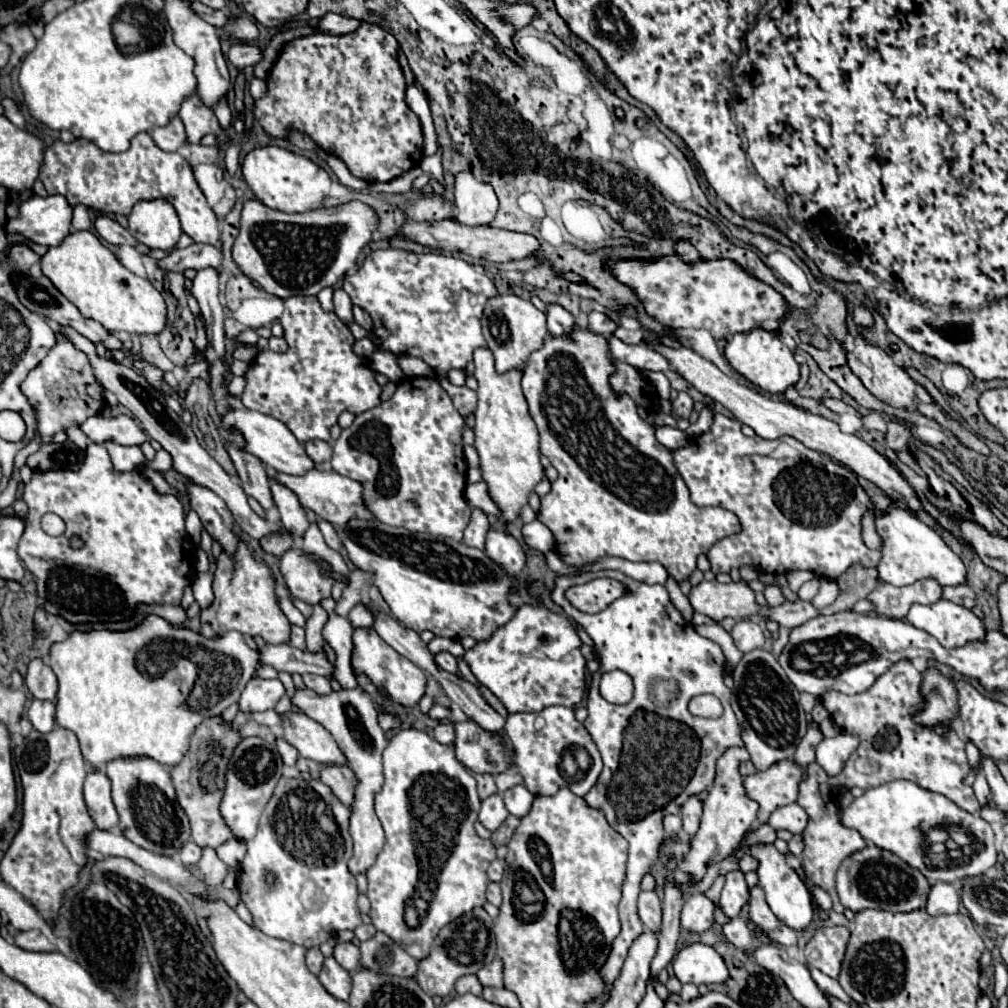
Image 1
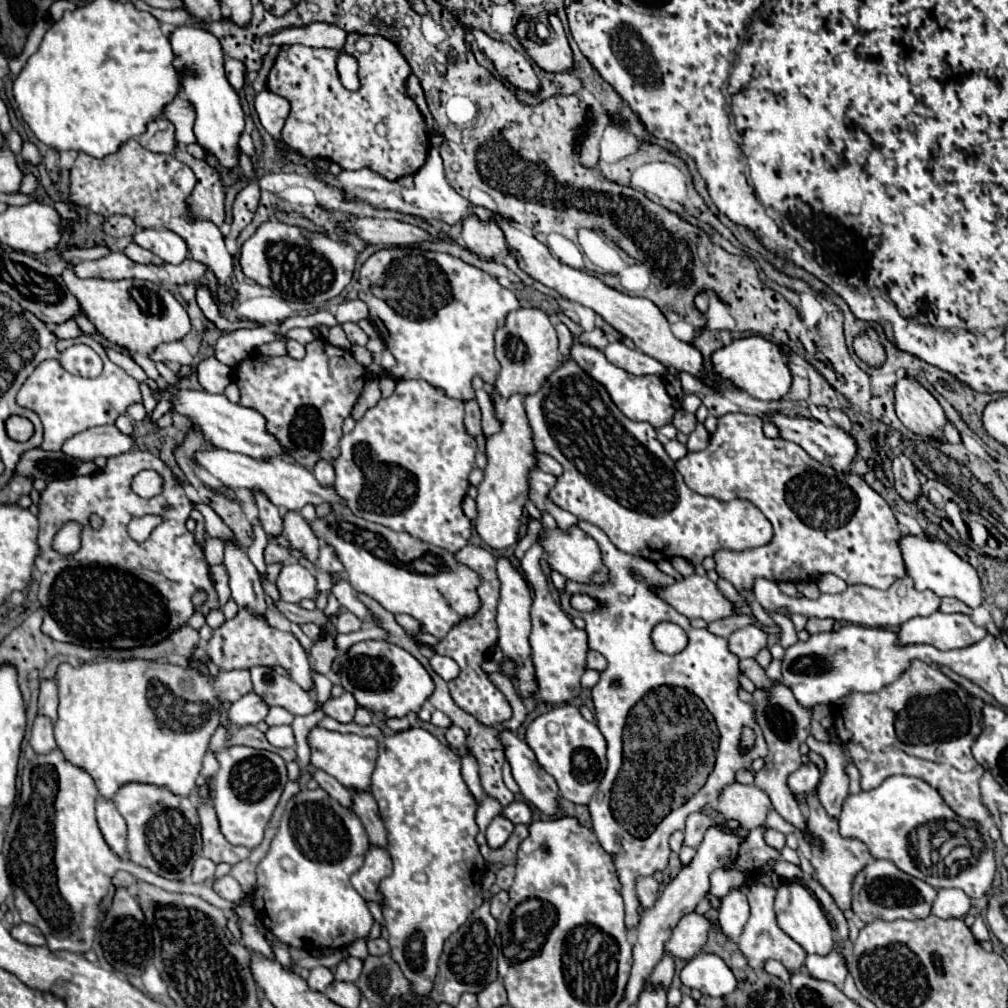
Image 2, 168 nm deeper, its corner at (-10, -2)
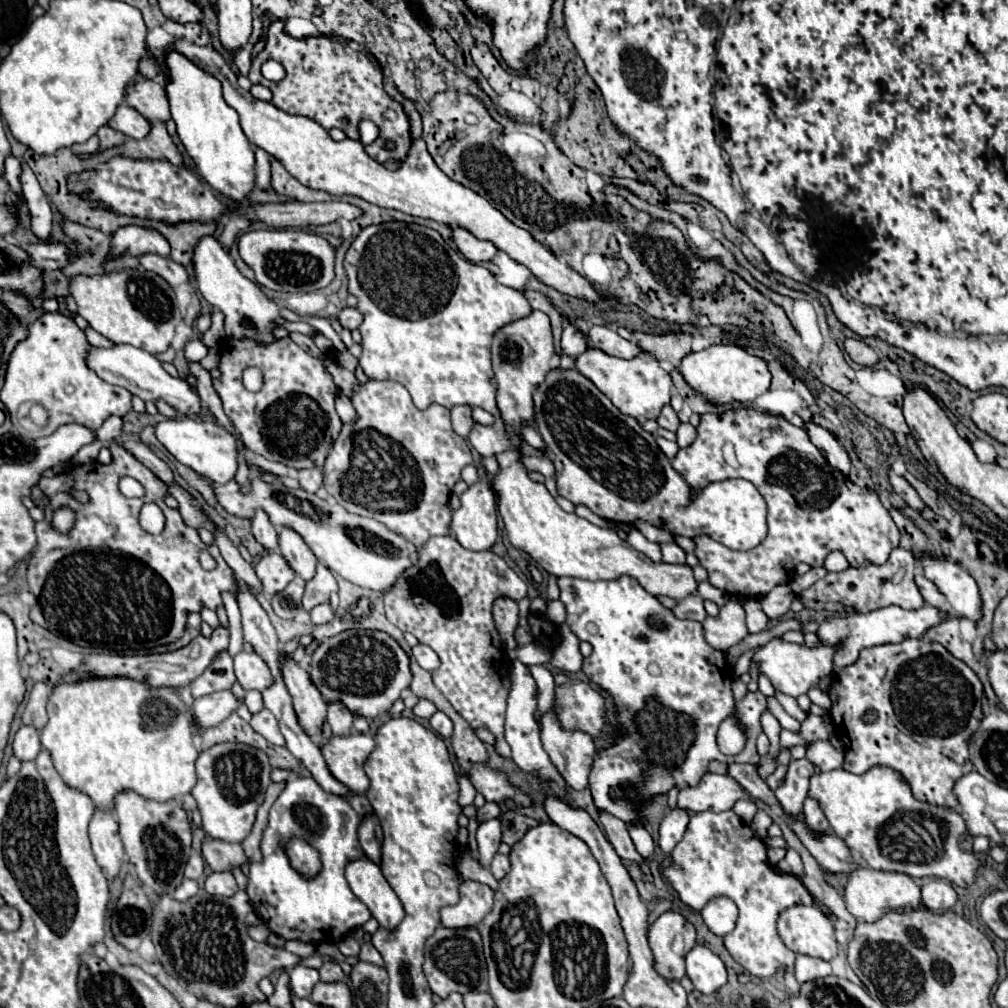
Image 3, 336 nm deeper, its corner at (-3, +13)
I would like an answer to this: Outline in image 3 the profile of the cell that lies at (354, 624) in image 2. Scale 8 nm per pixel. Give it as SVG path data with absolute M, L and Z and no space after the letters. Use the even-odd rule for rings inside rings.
M322 603L322 605L318 605L316 609L310 611L310 621L314 625L324 625L324 623L332 621L334 617L336 617L336 613L334 613L334 609L332 609L330 603Z

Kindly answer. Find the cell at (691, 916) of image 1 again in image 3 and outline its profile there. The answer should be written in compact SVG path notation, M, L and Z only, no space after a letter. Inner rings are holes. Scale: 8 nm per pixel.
M666 911L650 925L648 943L656 957L658 973L680 981L686 975L684 955L696 945L696 929L682 913Z

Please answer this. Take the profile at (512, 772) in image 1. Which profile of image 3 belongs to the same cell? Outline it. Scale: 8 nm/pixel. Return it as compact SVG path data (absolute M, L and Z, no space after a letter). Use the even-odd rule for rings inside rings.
M444 535L444 537L430 537L430 541L422 545L420 561L412 569L408 569L404 577L400 577L394 589L384 593L384 609L390 623L400 627L402 631L416 635L420 643L430 645L440 655L442 665L432 671L434 685L446 695L452 707L472 725L472 729L488 727L494 733L498 741L498 745L494 747L500 757L510 757L510 747L502 745L504 709L506 709L504 701L508 697L510 659L492 621L492 601L502 595L520 601L522 597L526 597L526 583L496 553L464 549L454 535Z

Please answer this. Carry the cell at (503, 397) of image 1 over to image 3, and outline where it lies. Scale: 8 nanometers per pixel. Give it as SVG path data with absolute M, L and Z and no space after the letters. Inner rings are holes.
M488 481L470 485L460 495L460 509L452 515L452 533L466 549L490 549L498 539L496 493Z

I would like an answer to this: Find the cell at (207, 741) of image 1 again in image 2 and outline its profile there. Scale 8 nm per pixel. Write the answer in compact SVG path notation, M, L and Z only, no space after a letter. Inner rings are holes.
M207 786L197 790L201 796L201 808L199 808L199 818L201 818L201 834L203 834L203 850L201 854L215 864L227 862L227 864L237 864L249 856L249 850L243 846L233 846L225 840L225 836L219 832L219 822L215 816L213 806L207 800Z

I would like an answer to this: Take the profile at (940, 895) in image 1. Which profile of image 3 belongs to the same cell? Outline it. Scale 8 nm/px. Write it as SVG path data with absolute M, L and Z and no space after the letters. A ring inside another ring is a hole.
M928 879L922 885L922 901L930 911L946 911L956 905L956 891L948 881Z

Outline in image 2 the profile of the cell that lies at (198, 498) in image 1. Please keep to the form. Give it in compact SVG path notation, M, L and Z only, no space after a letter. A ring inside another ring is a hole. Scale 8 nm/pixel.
M227 542L225 566L229 570L231 596L237 602L237 606L251 608L251 612L255 612L255 616L265 618L265 614L267 614L265 592L263 592L261 582L259 582L259 572L247 556L247 550L237 548L237 546Z

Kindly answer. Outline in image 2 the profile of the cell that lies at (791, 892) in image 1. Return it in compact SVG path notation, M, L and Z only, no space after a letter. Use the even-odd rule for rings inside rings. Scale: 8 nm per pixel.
M781 884L775 896L775 912L779 928L791 936L807 954L827 956L833 950L833 930L825 918L825 912L819 900L801 884Z

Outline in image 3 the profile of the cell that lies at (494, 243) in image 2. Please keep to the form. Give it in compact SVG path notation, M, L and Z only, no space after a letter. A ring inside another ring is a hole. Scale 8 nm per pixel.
M454 227L454 243L460 249L460 253L472 261L472 263L480 263L480 261L490 261L496 255L496 245L492 241L482 241L476 239L470 231L462 229L462 227Z

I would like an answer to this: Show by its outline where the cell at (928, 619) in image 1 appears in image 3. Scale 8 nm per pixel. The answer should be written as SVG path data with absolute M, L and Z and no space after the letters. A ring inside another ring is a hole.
M892 605L892 607L876 609L872 613L856 613L846 619L826 619L820 623L820 629L816 635L826 645L832 645L836 641L844 643L844 649L840 653L836 653L836 669L842 669L842 667L850 665L852 661L856 661L858 651L862 647L874 647L874 645L882 645L882 643L900 643L904 639L920 639L930 627L940 625L948 617L950 617L948 611L942 611L932 605L924 605L924 607L912 609L912 611Z

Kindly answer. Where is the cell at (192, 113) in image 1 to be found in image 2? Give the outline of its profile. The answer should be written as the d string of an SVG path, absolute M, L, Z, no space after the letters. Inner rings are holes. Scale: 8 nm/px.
M177 94L175 100L163 108L163 118L175 126L175 140L179 144L187 146L187 144L195 142L195 136L193 136L195 112L181 94Z

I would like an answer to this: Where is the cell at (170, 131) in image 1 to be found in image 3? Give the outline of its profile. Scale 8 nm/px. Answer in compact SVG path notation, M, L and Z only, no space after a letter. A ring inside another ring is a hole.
M120 105L108 125L116 131L122 131L124 135L128 135L132 139L144 139L152 129L150 121L128 105Z

